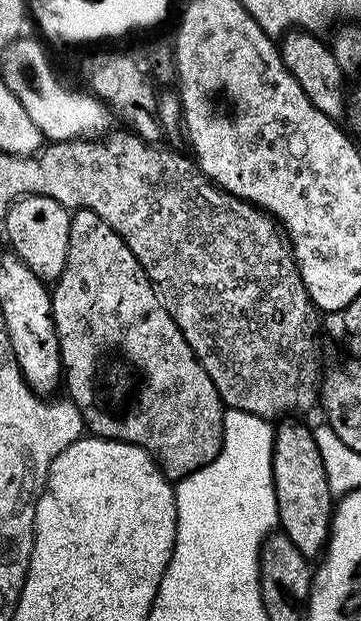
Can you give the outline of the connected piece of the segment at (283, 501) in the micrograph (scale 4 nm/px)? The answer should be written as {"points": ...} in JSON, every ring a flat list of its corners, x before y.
{"points":[[288,417,277,422,274,427,274,438,272,441,272,472,274,473,274,497,276,498,276,517,279,530,290,541,302,557,310,561,316,561,323,556,327,545,328,536,332,533,332,512,334,510,334,494,327,484,326,469,322,465,322,456,315,444,313,428,299,423,296,417]]}

